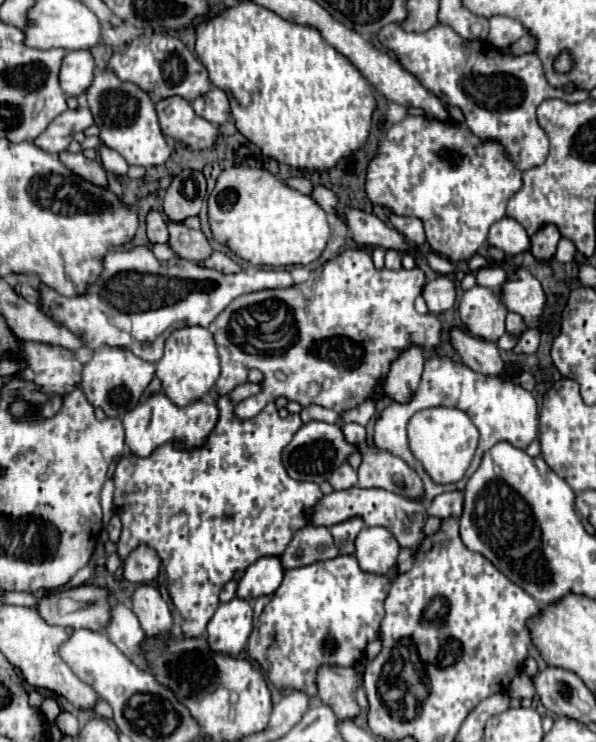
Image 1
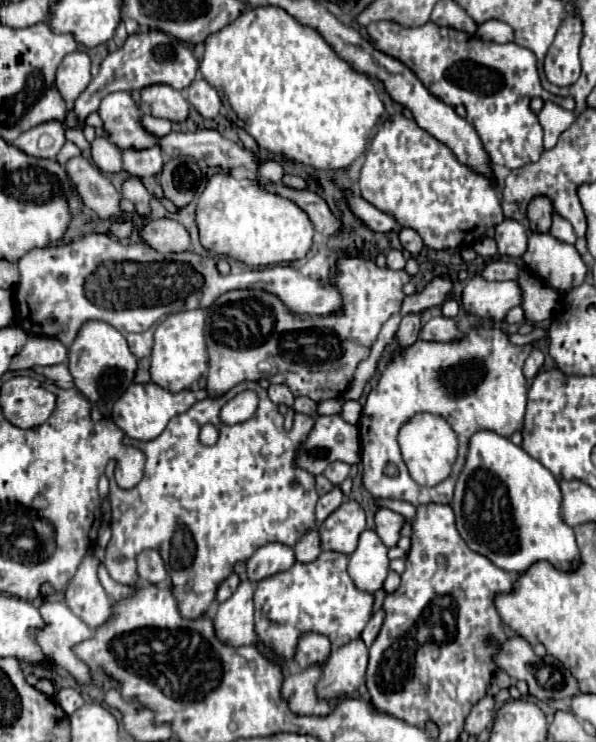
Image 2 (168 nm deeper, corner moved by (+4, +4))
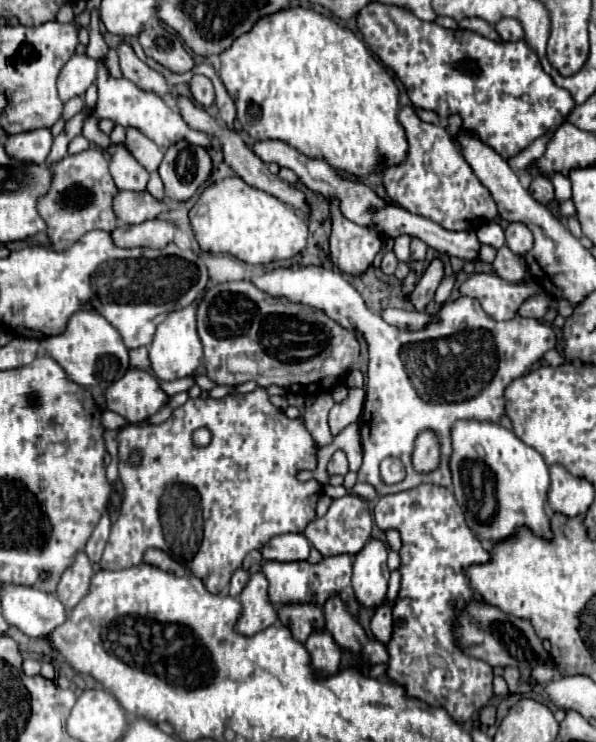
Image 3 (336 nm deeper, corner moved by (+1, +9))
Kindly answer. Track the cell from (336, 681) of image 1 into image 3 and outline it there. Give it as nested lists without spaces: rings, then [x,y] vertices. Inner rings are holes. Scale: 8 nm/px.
[[[312,603],[306,605],[282,605],[276,609],[278,611],[278,619],[284,627],[290,629],[290,633],[294,635],[294,639],[298,639],[300,643],[306,643],[306,639],[314,633],[314,631],[322,631],[324,629],[324,611]]]

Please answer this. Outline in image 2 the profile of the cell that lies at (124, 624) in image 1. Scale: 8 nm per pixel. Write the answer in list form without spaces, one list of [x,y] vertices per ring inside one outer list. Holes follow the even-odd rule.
[[[87,554],[65,590],[65,604],[89,626],[97,628],[111,616],[111,600],[97,578],[97,558]]]

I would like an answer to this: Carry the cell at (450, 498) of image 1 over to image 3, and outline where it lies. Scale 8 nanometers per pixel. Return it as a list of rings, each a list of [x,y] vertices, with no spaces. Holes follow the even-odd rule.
[[[356,483],[352,492],[366,500],[372,501],[377,498],[376,490],[367,483]]]

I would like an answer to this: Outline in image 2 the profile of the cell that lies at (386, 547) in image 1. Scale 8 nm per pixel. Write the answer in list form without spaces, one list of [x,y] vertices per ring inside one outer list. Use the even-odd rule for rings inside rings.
[[[365,530],[359,536],[357,550],[349,556],[349,576],[363,592],[375,594],[383,588],[389,574],[387,548],[373,530]]]

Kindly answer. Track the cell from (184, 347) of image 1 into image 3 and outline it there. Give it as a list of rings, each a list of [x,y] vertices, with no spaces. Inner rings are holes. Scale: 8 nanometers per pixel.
[[[200,299],[184,309],[172,311],[156,329],[154,341],[150,345],[150,363],[152,363],[152,373],[160,381],[176,381],[186,375],[194,375],[196,367],[202,361],[202,343],[200,343],[198,329],[196,329],[198,303],[200,303]]]

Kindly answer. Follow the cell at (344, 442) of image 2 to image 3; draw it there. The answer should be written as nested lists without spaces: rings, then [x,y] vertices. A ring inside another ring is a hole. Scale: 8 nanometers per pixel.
[[[350,389],[350,399],[344,399],[342,403],[336,403],[330,411],[328,423],[330,423],[330,431],[336,437],[344,427],[348,427],[350,423],[358,421],[360,413],[362,413],[362,403],[364,403],[364,389]]]

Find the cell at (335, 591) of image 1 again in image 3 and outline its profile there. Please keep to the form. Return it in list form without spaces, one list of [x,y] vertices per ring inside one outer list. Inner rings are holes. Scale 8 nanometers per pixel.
[[[332,555],[324,557],[320,563],[312,565],[308,561],[292,561],[292,563],[278,563],[278,561],[266,561],[262,567],[262,573],[268,579],[268,599],[272,605],[286,605],[286,603],[316,603],[324,607],[324,603],[338,595],[346,609],[356,615],[360,609],[360,603],[352,591],[352,559],[350,555]]]

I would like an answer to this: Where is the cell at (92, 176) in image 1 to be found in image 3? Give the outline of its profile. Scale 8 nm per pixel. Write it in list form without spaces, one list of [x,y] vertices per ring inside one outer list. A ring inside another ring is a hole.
[[[120,191],[114,195],[114,215],[124,223],[142,223],[166,211],[162,201],[156,201],[148,191]]]

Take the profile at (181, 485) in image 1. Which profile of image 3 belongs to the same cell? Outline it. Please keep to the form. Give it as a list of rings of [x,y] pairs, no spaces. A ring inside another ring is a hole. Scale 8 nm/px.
[[[256,387],[246,395],[228,395],[220,401],[200,397],[188,399],[160,425],[122,427],[118,443],[118,473],[124,497],[100,561],[106,571],[136,567],[142,563],[144,551],[156,547],[188,567],[202,579],[210,593],[226,595],[230,577],[242,565],[246,553],[262,549],[274,535],[304,533],[306,525],[316,517],[316,501],[322,495],[322,485],[316,479],[306,483],[296,481],[296,471],[316,469],[318,445],[306,429],[304,419],[286,417],[282,409],[272,405],[264,387]],[[200,427],[206,427],[212,433],[212,441],[206,447],[196,447],[192,441],[192,433]],[[134,449],[140,449],[142,453],[142,463],[138,467],[128,465],[128,455]]]

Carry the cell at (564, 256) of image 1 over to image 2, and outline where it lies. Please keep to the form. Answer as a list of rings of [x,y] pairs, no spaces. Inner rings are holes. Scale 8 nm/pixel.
[[[559,214],[553,216],[553,224],[551,224],[551,236],[563,240],[563,242],[569,242],[569,244],[575,244],[575,232],[571,228],[571,224],[567,224],[567,220],[563,220]]]

